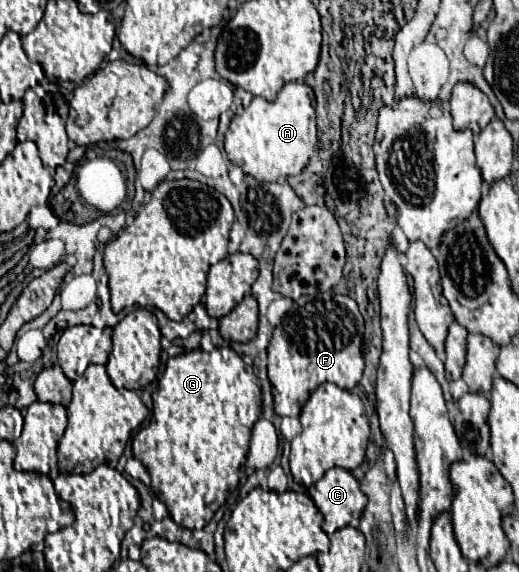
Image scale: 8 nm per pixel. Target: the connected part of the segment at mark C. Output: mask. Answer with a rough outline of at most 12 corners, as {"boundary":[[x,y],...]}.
{"boundary":[[331,468],[315,482],[323,530],[357,520],[367,504],[349,470]]}

